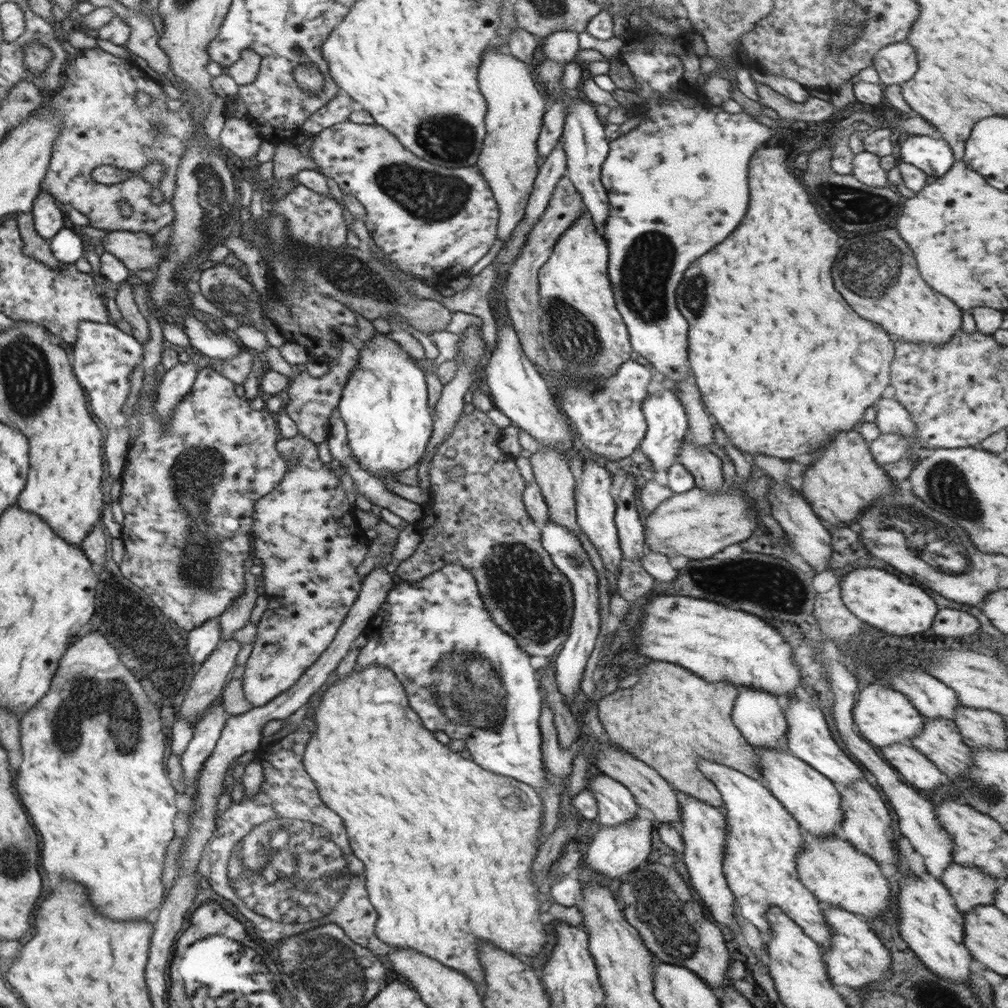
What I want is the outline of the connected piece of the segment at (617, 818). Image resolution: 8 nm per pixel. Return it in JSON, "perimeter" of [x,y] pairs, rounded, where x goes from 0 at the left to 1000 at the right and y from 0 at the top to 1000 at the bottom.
{"perimeter":[[[599,767],[585,770],[581,782],[588,788],[593,799],[591,812],[595,818],[611,819],[633,811],[633,798],[627,787],[612,774]]]}

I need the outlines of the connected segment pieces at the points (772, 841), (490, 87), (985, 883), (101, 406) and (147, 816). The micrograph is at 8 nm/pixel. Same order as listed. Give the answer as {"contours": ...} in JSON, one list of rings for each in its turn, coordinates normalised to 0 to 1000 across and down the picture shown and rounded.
{"contours":[[[[692,753],[692,762],[696,768],[708,777],[714,785],[721,817],[721,835],[718,842],[718,870],[722,874],[722,882],[729,889],[732,907],[739,914],[754,923],[756,929],[763,929],[764,916],[760,912],[762,901],[774,901],[789,917],[815,939],[822,939],[825,921],[821,920],[814,903],[813,894],[802,884],[792,870],[790,851],[796,845],[797,827],[793,815],[776,800],[776,797],[758,781],[754,774],[740,770],[737,766],[722,759],[702,753]]],[[[482,49],[479,52],[473,76],[476,91],[483,99],[483,112],[481,115],[481,138],[471,165],[485,183],[493,200],[495,206],[493,236],[499,240],[498,245],[501,245],[501,240],[505,239],[511,224],[520,216],[521,206],[535,169],[532,162],[535,155],[533,139],[539,126],[539,117],[545,101],[537,94],[525,65],[520,61],[508,56],[506,52],[501,53],[498,49]]],[[[942,857],[934,869],[935,876],[946,892],[948,902],[954,905],[966,903],[966,899],[984,898],[991,873],[975,867],[968,860]]],[[[79,319],[77,336],[71,341],[71,353],[75,374],[78,375],[89,395],[91,409],[108,425],[125,425],[127,415],[121,411],[121,404],[131,400],[129,379],[132,378],[135,363],[142,357],[142,343],[129,331],[123,330],[112,319],[99,321]]],[[[91,625],[67,643],[67,647],[59,655],[59,663],[51,675],[50,686],[35,698],[34,702],[26,705],[19,713],[22,736],[22,760],[16,770],[16,782],[20,782],[20,792],[24,794],[24,800],[28,802],[28,808],[32,813],[36,813],[36,821],[40,821],[40,829],[44,829],[44,861],[50,867],[58,867],[67,873],[79,873],[87,885],[91,885],[91,893],[103,901],[103,909],[109,909],[111,913],[145,913],[150,905],[161,899],[163,889],[167,885],[161,876],[163,867],[163,851],[169,834],[173,831],[173,808],[177,806],[173,794],[175,786],[169,778],[168,768],[163,762],[163,728],[161,717],[154,698],[147,696],[147,690],[143,688],[141,681],[133,675],[131,667],[119,657],[119,651],[109,637]]]]}

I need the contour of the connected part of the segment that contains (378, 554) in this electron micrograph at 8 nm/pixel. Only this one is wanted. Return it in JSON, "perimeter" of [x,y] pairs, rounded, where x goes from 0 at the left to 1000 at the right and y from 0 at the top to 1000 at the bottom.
{"perimeter":[[[378,512],[377,518],[369,525],[372,528],[368,534],[364,555],[353,563],[353,568],[361,575],[370,563],[388,558],[389,547],[394,538],[397,524],[389,523]]]}

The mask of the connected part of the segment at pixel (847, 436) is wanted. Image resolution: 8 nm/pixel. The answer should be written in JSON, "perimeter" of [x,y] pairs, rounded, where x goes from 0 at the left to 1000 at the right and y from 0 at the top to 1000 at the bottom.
{"perimeter":[[[851,427],[833,429],[817,443],[808,446],[808,458],[796,470],[795,489],[808,509],[820,521],[850,524],[851,512],[889,482],[864,451]]]}

